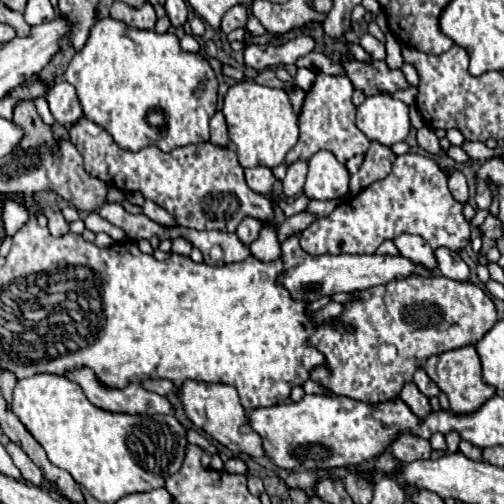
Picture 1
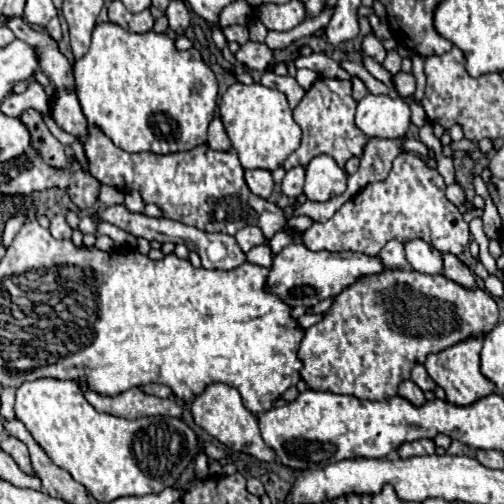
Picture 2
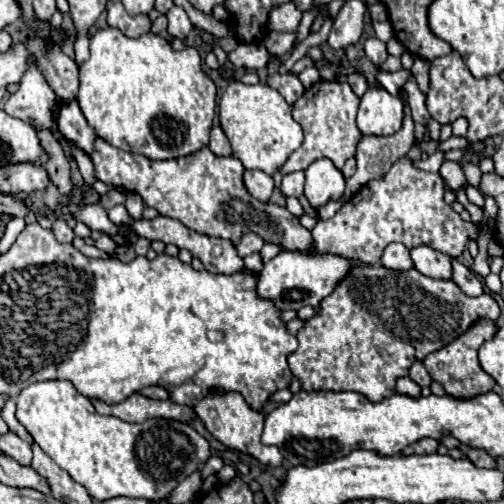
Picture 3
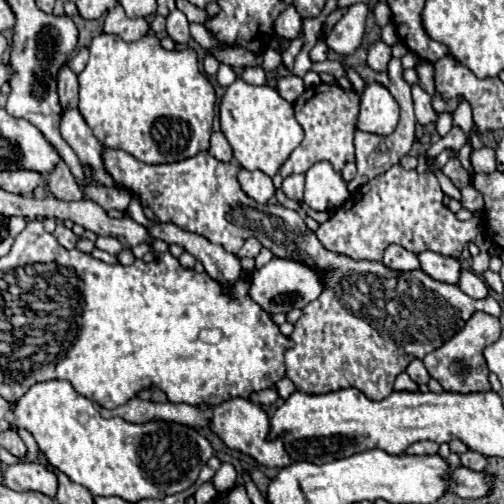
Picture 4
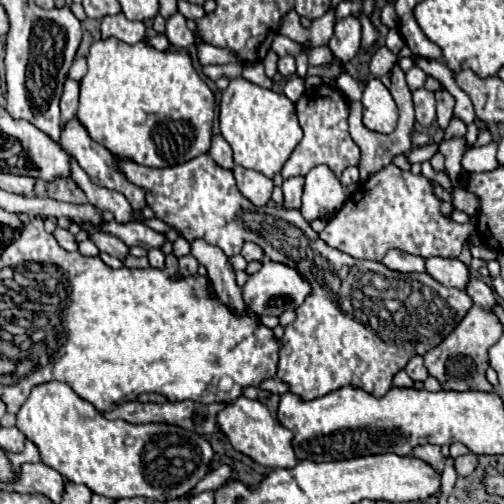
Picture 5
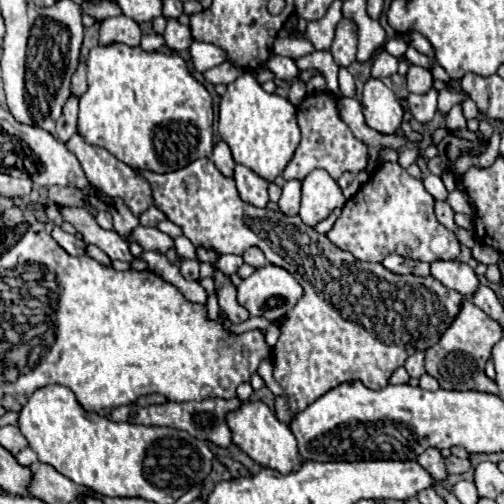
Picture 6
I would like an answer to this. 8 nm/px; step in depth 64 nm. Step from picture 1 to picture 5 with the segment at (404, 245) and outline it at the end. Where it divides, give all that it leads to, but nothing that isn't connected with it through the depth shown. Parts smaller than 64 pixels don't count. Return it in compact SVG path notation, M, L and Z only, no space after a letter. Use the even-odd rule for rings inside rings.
M430 256L424 262L426 262L426 272L434 280L438 280L440 284L448 284L448 286L454 286L454 288L460 288L460 290L468 284L470 272L460 260L456 260L456 258L444 260L440 256Z

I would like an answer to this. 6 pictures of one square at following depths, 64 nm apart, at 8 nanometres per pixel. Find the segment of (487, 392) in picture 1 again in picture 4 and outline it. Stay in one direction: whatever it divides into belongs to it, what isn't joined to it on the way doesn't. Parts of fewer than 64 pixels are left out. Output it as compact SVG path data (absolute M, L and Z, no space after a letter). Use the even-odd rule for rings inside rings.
M476 312L472 320L456 334L452 340L444 342L440 348L424 356L424 366L428 374L442 384L446 392L458 392L458 394L470 394L470 392L488 392L490 390L490 380L488 380L488 368L484 364L482 350L484 346L492 344L500 336L500 322L494 316L488 316L484 312Z

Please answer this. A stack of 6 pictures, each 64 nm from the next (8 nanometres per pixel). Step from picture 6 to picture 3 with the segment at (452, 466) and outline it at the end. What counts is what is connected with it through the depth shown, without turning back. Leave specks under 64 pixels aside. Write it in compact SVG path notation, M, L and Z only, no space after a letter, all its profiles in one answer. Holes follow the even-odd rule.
M470 450L466 456L480 468L496 468L498 466L496 458L490 456L486 450Z

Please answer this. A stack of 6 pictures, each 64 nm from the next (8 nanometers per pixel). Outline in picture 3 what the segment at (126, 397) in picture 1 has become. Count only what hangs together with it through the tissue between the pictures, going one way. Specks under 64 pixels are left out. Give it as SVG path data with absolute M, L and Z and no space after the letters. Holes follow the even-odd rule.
M140 392L130 394L126 400L118 404L106 404L96 398L90 398L90 402L98 414L116 416L126 422L140 422L146 418L170 418L170 420L190 422L194 418L194 410L190 406L180 406L172 400L152 400L142 396Z

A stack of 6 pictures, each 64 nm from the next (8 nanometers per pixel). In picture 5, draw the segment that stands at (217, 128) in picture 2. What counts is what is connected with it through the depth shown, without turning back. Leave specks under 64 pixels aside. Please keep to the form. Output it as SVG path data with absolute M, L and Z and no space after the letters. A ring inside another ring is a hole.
M218 134L218 136L214 136L212 138L212 146L210 146L210 152L208 152L214 160L216 160L216 164L220 164L222 168L232 168L234 166L234 162L232 162L232 148L230 148L230 144Z

